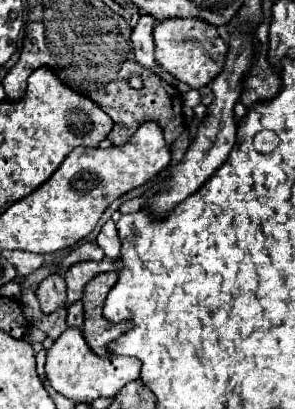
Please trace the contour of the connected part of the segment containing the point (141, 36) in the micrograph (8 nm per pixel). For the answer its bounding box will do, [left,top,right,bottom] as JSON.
[132,16,174,84]

